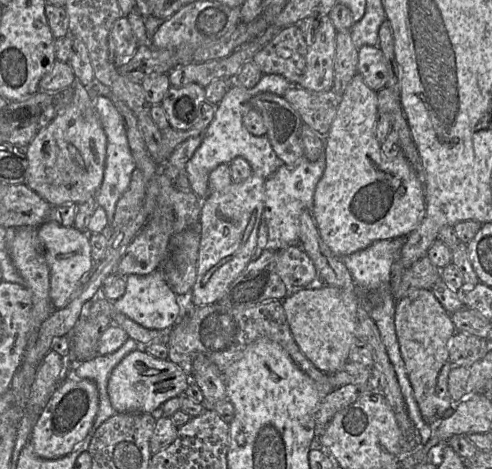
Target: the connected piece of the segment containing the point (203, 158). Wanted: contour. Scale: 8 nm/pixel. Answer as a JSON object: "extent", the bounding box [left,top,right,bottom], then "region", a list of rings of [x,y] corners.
{"extent":[185,74,292,199],"region":[[[263,74],[255,87],[247,89],[233,83],[222,100],[217,104],[215,115],[209,124],[200,146],[187,162],[185,172],[193,193],[200,199],[209,195],[208,178],[212,170],[220,164],[229,164],[236,157],[243,157],[250,164],[255,175],[269,178],[283,164],[274,152],[267,136],[254,136],[243,125],[243,116],[252,109],[251,99],[259,93],[273,93],[283,97],[292,86],[284,77]]]}

